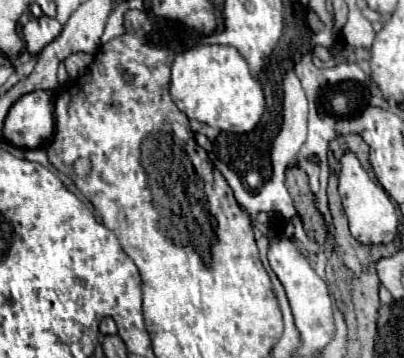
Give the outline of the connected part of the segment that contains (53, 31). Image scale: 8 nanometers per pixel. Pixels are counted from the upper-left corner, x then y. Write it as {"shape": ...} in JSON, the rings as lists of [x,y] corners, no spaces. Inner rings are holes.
{"shape":[[[40,16],[28,20],[28,24],[22,26],[22,36],[26,42],[26,50],[30,56],[38,56],[52,40],[60,36],[62,24],[56,18]]]}

